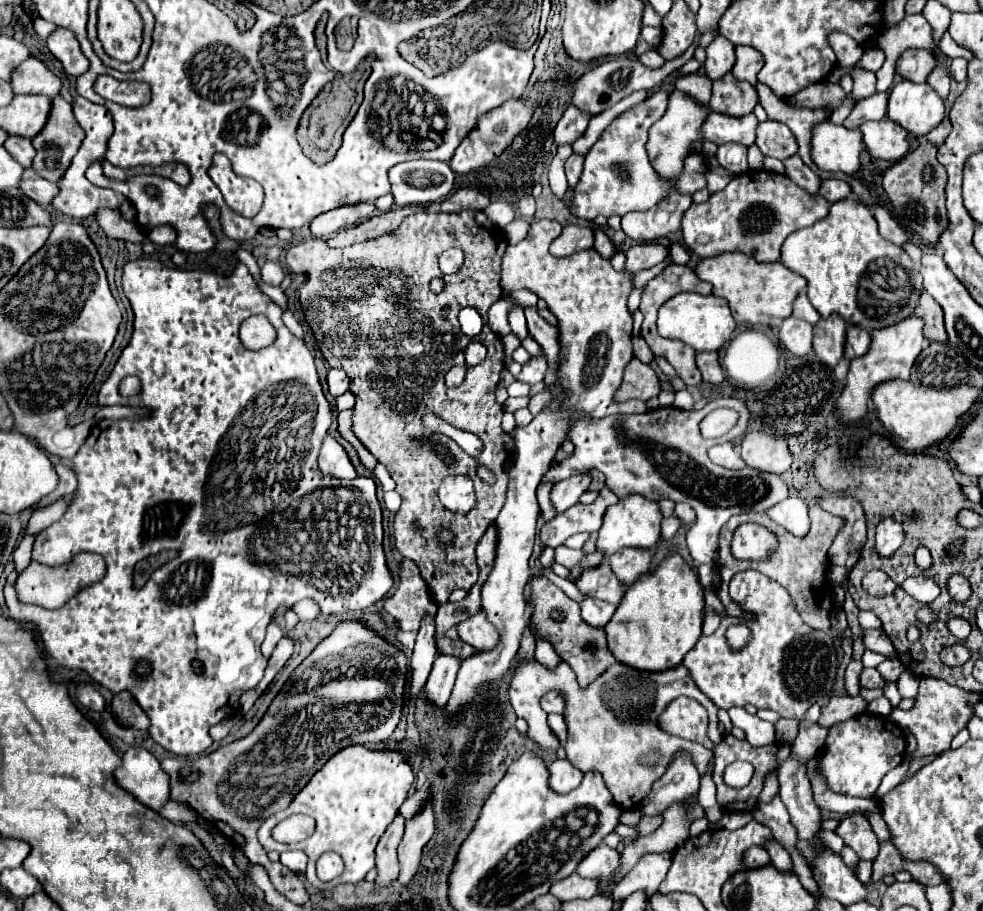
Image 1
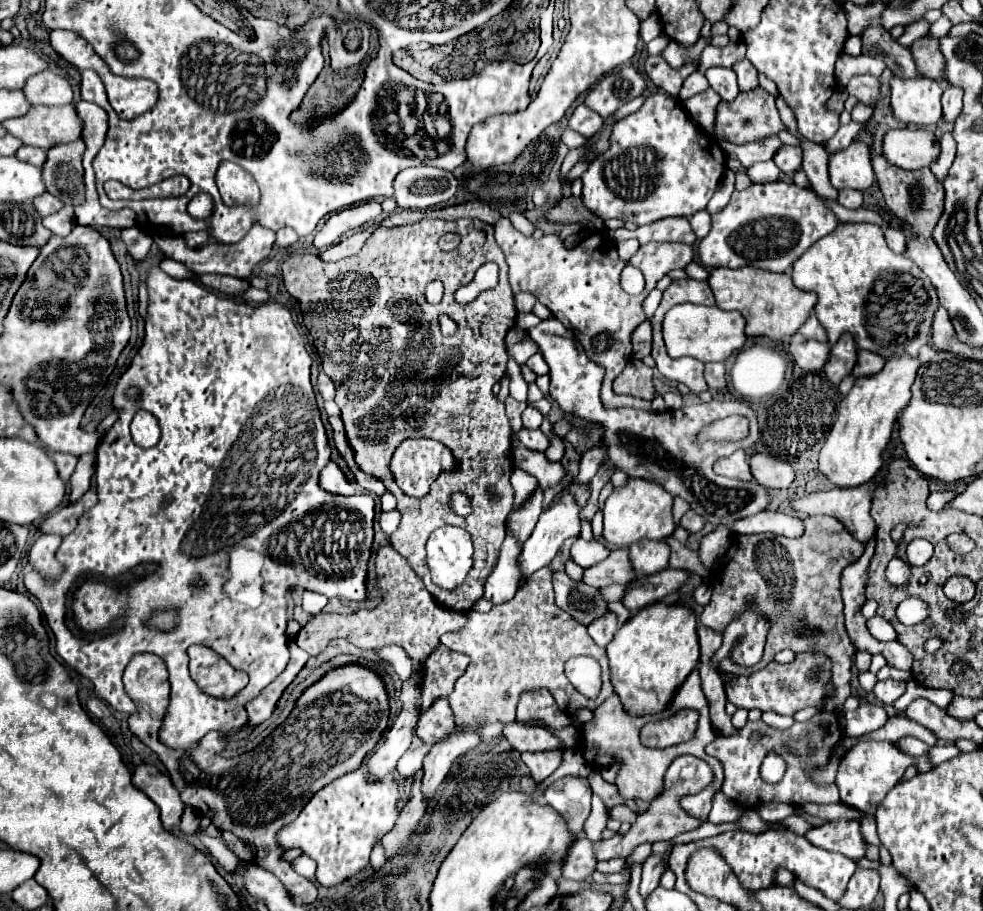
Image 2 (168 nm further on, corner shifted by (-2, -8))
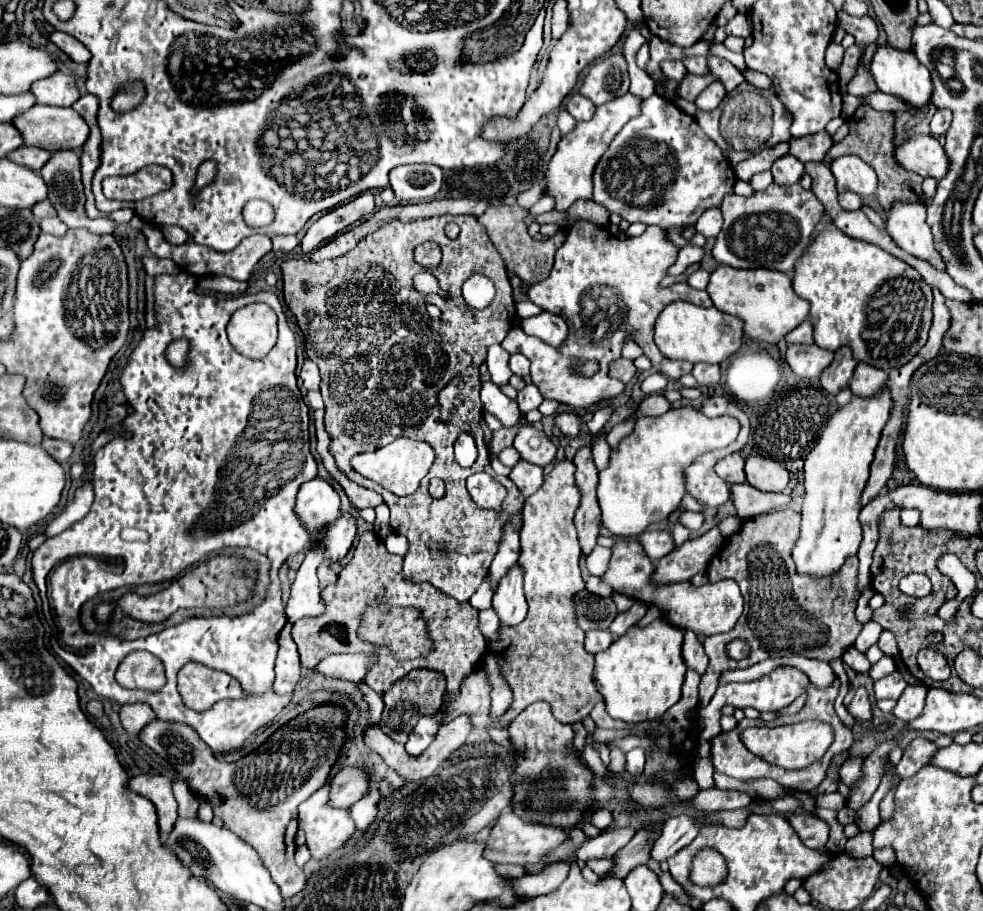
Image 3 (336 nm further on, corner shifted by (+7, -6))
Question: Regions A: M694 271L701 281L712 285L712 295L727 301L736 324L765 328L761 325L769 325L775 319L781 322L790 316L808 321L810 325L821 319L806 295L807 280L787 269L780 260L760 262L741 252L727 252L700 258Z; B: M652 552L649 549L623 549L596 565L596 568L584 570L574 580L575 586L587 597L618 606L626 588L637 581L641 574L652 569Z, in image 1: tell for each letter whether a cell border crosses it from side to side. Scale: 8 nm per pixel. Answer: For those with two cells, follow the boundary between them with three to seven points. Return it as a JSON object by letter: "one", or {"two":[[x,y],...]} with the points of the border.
{"A":{"two":[[805,290],[791,303],[792,315]]},"B":{"two":[[607,561],[614,576],[626,587]]}}

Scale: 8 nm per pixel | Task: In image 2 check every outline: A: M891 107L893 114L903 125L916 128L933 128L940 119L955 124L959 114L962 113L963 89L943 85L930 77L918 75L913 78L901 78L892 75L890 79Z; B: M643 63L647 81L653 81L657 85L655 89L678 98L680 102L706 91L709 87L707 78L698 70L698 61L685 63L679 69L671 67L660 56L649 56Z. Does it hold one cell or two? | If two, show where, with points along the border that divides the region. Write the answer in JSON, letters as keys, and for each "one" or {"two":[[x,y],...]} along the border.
{"A":{"two":[[945,85],[940,98],[942,118]]},"B":{"two":[[698,70],[691,72],[682,81],[678,97]]}}

